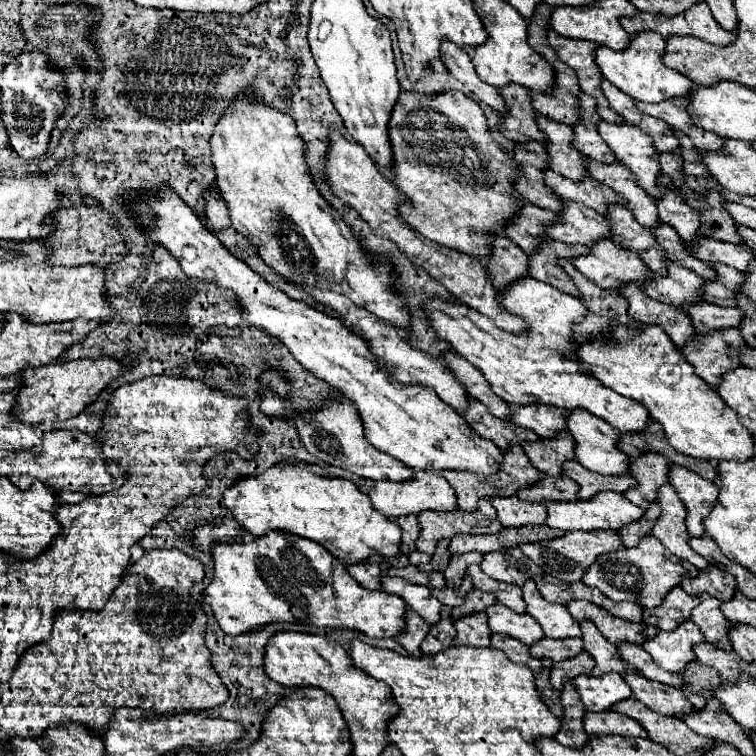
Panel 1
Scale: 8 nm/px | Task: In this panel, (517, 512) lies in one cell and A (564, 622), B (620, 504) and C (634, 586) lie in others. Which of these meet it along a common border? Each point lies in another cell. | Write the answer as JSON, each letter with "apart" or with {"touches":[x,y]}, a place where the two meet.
{"A":"apart","B":{"touches":[547,513]},"C":"apart"}

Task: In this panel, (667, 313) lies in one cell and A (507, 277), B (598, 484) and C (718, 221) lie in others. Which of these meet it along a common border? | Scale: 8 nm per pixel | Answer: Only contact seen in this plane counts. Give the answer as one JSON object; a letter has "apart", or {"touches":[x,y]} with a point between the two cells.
{"A":"apart","B":"apart","C":"apart"}

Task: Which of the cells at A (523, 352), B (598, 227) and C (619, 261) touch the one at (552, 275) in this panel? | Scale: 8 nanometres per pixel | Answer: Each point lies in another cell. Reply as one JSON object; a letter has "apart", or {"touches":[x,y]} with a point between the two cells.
{"A":{"touches":[554,287]},"B":{"touches":[569,243]},"C":{"touches":[581,255]}}

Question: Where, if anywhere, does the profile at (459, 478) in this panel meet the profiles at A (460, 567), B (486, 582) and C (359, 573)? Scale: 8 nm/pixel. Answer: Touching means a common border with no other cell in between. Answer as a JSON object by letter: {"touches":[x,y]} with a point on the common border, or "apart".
{"A":"apart","B":"apart","C":"apart"}

